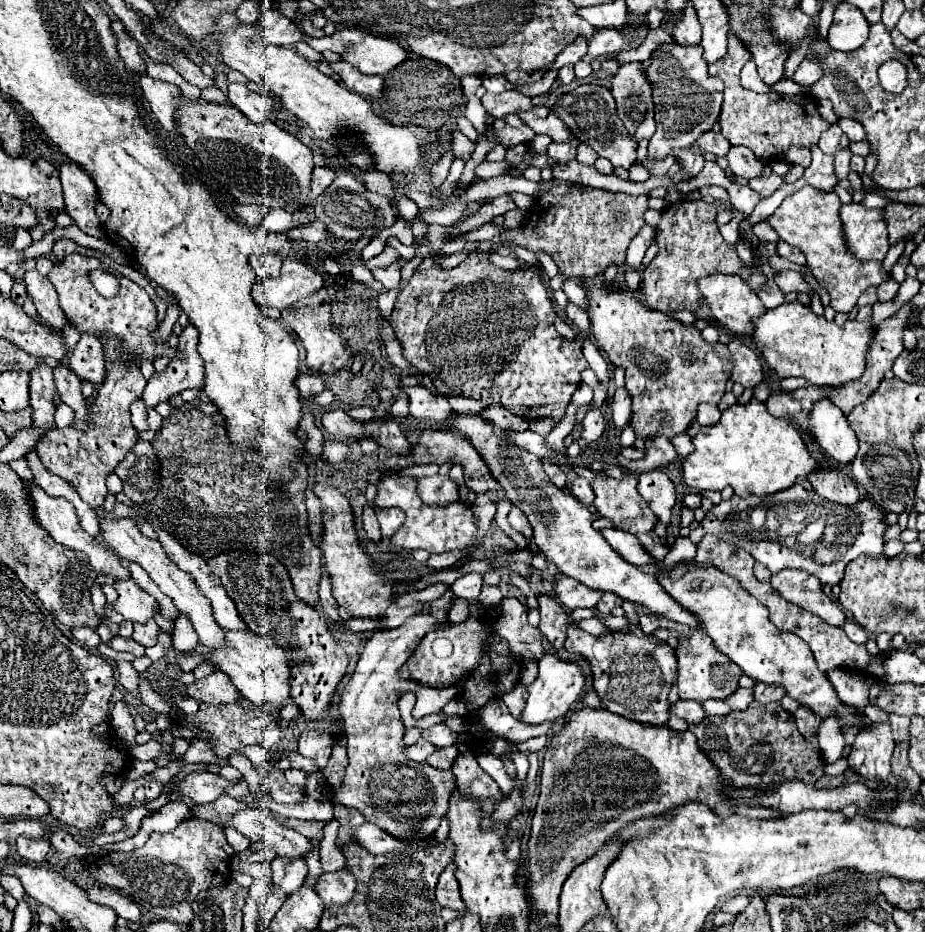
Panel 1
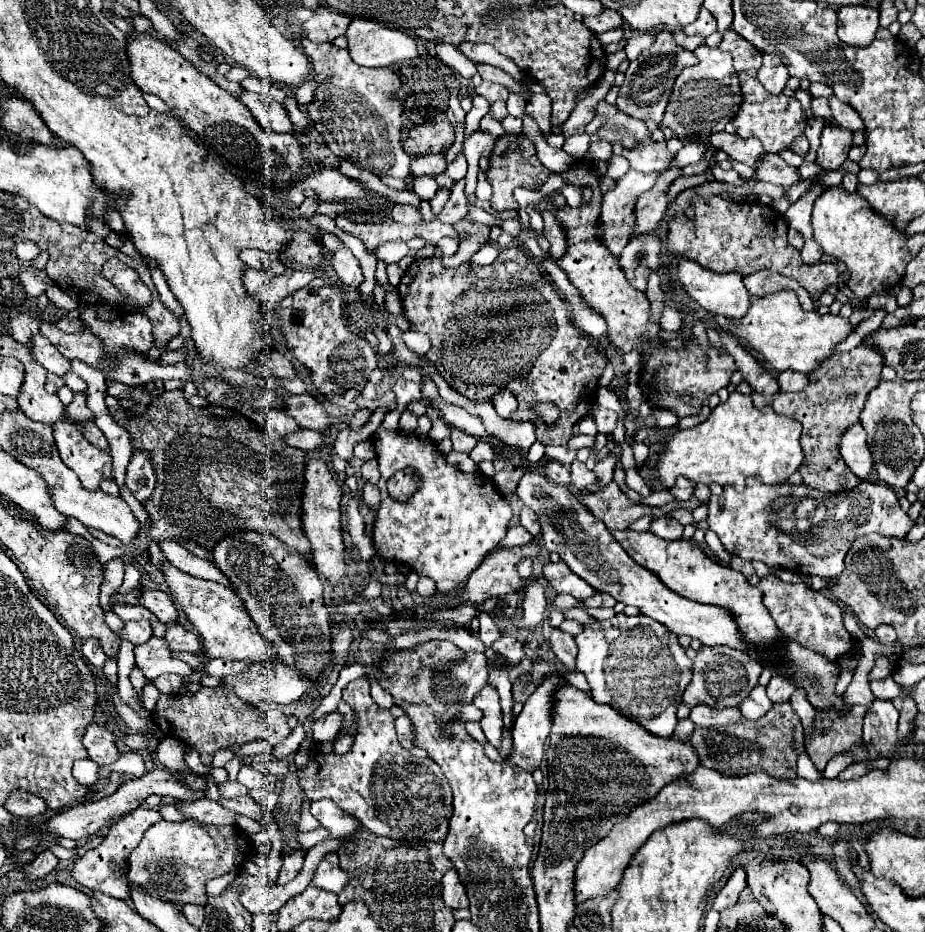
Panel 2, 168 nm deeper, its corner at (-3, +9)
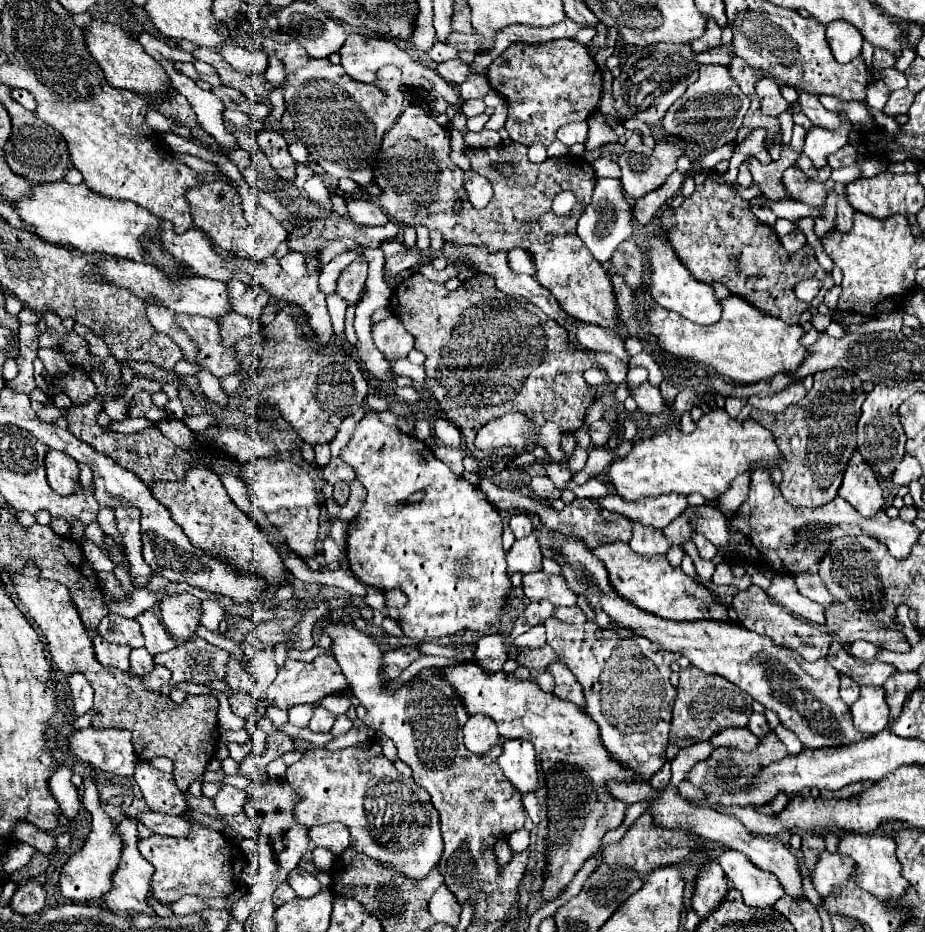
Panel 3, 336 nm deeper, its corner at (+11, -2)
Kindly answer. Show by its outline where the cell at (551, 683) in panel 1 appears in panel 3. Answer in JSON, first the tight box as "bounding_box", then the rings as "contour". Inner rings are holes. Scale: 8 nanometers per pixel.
{"bounding_box":[497,740,537,792],"contour":[[[505,740],[497,764],[519,792],[531,792],[537,788],[535,748],[527,740]]]}

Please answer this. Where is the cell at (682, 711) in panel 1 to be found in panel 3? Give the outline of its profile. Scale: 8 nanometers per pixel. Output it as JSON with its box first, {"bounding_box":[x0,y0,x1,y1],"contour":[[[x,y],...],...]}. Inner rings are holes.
{"bounding_box":[709,728,759,752],"contour":[[[725,728],[725,730],[719,730],[717,734],[713,734],[709,738],[709,742],[713,746],[729,746],[729,748],[749,752],[749,750],[753,750],[757,746],[759,738],[753,736],[747,728]]]}

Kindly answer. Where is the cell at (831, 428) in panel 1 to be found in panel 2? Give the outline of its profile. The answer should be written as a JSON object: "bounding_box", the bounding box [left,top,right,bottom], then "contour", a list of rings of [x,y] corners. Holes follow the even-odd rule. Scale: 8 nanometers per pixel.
{"bounding_box":[841,423,873,481],"contour":[[[859,423],[851,425],[841,437],[841,457],[859,479],[871,481],[873,457],[865,443],[865,429]]]}

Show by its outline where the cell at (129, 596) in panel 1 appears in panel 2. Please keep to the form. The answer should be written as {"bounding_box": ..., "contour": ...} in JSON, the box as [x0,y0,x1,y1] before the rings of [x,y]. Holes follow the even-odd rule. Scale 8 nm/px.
{"bounding_box":[139,589,177,623],"contour":[[[147,589],[139,601],[143,607],[147,607],[161,623],[177,623],[177,607],[171,601],[171,597],[163,591],[155,591],[155,589]]]}

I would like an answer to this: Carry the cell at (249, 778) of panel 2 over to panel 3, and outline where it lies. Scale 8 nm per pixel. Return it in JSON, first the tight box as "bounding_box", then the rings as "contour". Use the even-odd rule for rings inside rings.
{"bounding_box":[213,786,247,816],"contour":[[[221,786],[219,794],[213,800],[215,800],[215,808],[217,808],[217,812],[221,816],[225,816],[225,814],[237,814],[245,806],[247,794],[245,794],[245,790],[237,790],[233,786]]]}

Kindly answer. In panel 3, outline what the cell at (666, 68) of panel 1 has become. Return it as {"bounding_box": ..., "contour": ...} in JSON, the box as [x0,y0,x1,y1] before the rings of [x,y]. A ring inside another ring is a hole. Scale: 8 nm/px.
{"bounding_box":[663,66,749,150],"contour":[[[701,66],[699,78],[687,86],[681,100],[677,100],[663,118],[663,132],[677,136],[685,142],[693,142],[703,146],[705,150],[713,150],[731,142],[741,128],[743,116],[749,108],[749,98],[737,88],[735,80],[729,80],[727,66]]]}

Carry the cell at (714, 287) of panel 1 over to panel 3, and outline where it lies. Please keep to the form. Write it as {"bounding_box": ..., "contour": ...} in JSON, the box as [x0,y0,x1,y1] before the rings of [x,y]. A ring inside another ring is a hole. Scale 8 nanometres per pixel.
{"bounding_box":[647,236,721,324],"contour":[[[651,236],[649,238],[649,252],[647,252],[647,260],[649,260],[649,272],[651,272],[651,296],[655,298],[655,302],[667,310],[679,312],[681,316],[685,316],[691,322],[697,324],[713,324],[721,318],[721,304],[715,298],[715,290],[709,284],[697,282],[689,270],[685,270],[685,266],[681,264],[681,260],[677,260],[671,244],[661,238],[661,236]]]}

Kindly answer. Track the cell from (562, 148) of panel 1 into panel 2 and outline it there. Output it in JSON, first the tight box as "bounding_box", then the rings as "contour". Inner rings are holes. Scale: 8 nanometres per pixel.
{"bounding_box":[561,69,615,137],"contour":[[[607,69],[607,71],[605,71],[605,77],[599,81],[597,89],[595,89],[591,95],[587,95],[585,99],[581,99],[581,101],[575,105],[571,117],[561,125],[561,133],[563,133],[565,137],[571,137],[571,135],[575,135],[575,133],[583,133],[583,131],[585,131],[585,125],[595,117],[595,107],[597,107],[597,103],[601,103],[601,101],[605,99],[605,95],[607,95],[609,89],[613,87],[613,83],[615,83],[615,71],[613,71],[613,69]]]}

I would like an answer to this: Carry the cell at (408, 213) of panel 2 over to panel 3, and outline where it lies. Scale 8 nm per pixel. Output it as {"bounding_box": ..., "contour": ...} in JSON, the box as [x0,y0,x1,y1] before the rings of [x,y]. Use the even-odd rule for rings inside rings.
{"bounding_box":[347,200,389,226],"contour":[[[347,200],[347,210],[353,222],[365,226],[385,226],[389,222],[387,214],[381,210],[379,204],[371,200]]]}

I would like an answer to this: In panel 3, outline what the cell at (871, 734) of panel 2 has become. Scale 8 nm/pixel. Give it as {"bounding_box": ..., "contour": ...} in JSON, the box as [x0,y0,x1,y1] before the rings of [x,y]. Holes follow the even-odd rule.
{"bounding_box":[851,686,889,734],"contour":[[[871,686],[861,688],[859,700],[851,706],[853,726],[859,732],[873,734],[873,732],[881,732],[887,728],[889,708],[883,696],[885,696],[883,688],[871,688]]]}

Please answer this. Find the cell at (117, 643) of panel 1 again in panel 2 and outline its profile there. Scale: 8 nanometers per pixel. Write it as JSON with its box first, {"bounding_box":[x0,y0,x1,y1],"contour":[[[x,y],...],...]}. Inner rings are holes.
{"bounding_box":[137,635,193,679],"contour":[[[155,635],[147,643],[137,645],[137,665],[147,679],[155,679],[163,673],[175,673],[181,677],[189,677],[193,673],[187,663],[171,659],[167,641]]]}

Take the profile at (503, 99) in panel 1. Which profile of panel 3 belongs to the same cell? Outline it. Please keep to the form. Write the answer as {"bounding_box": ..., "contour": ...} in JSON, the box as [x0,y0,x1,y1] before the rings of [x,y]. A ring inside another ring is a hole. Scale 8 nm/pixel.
{"bounding_box":[459,74,491,102],"contour":[[[473,74],[473,76],[469,76],[469,78],[459,86],[459,96],[461,96],[463,102],[473,100],[473,98],[485,98],[485,94],[489,92],[489,88],[491,88],[491,86],[489,86],[487,78]]]}

